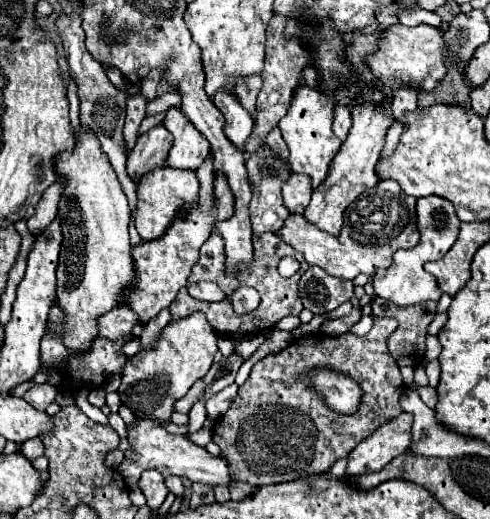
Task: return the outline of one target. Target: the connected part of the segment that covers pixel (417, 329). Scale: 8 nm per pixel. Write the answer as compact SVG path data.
M373 300L373 316L397 318L399 326L389 338L389 352L399 366L419 366L425 356L427 326L437 314L437 302L421 302L413 306L395 306L389 300Z

